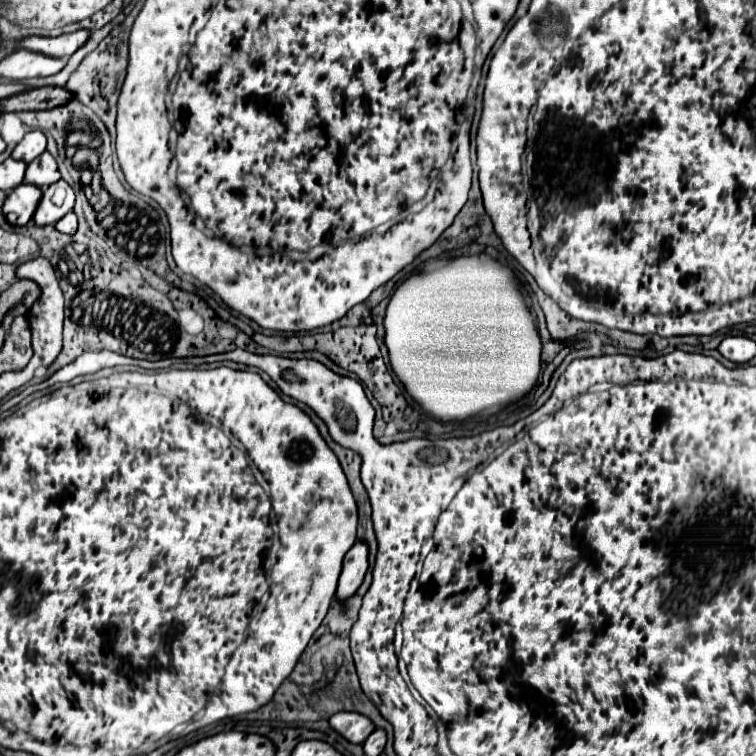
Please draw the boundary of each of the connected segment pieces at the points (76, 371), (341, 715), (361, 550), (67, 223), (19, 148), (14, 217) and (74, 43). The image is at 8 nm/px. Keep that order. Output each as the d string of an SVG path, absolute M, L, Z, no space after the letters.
M101 350L101 352L83 352L77 360L73 360L71 364L59 368L51 378L47 378L45 382L41 384L35 384L35 386L29 386L25 388L23 392L15 394L13 398L9 398L7 402L3 402L3 412L13 408L21 398L29 396L31 392L37 392L37 390L43 390L43 388L49 388L57 382L69 382L77 376L85 376L85 374L95 374L103 368L109 368L109 366L123 366L123 364L135 364L135 366L141 366L141 368L161 368L159 362L145 362L145 360L135 360L135 358L129 358L129 356L123 356L123 354L117 354L117 352L111 352L111 350Z
M337 712L329 718L329 724L353 744L365 742L365 738L375 730L375 724L359 712Z
M355 542L355 546L345 554L345 562L343 562L343 570L339 576L339 584L337 584L337 600L347 600L351 598L359 586L363 584L365 572L367 572L367 544L365 542Z
M69 212L67 216L63 216L63 218L55 224L55 228L57 228L59 232L63 232L63 234L73 236L73 234L77 232L77 216L75 216L75 212Z
M31 130L23 136L23 140L15 146L13 158L23 160L23 162L33 162L43 150L45 150L45 134L41 130Z
M19 184L5 198L5 204L3 204L3 214L7 222L13 226L25 226L33 218L39 200L41 200L41 190L37 186Z
M79 30L73 34L61 34L55 38L49 36L25 36L17 42L17 48L25 48L31 52L39 52L45 56L61 58L61 56L71 56L85 40L89 38L89 32Z

